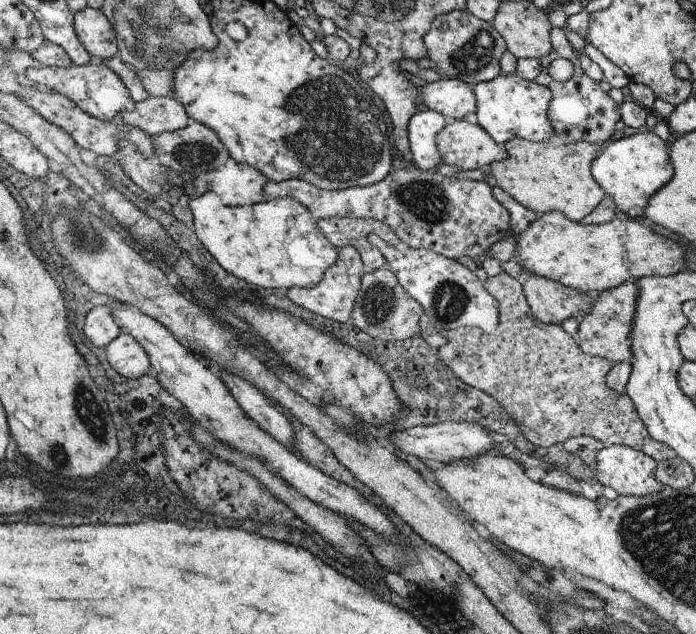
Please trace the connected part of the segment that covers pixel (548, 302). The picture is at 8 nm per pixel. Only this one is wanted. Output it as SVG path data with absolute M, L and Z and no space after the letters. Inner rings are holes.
M528 274L523 287L533 315L546 324L560 325L571 316L580 319L592 306L582 300L581 292L555 280Z

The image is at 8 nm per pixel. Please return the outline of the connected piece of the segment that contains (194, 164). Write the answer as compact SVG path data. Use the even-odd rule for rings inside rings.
M191 120L186 128L165 132L153 138L153 148L157 159L169 169L176 170L177 174L188 172L200 176L215 168L226 164L230 158L227 148L220 137L208 125Z

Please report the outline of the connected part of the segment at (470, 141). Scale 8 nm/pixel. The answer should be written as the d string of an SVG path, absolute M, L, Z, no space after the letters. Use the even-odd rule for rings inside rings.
M463 119L449 120L448 124L438 133L437 147L442 155L442 164L457 166L462 170L476 170L491 165L494 161L503 161L508 153L505 145L496 141L478 124L471 124Z

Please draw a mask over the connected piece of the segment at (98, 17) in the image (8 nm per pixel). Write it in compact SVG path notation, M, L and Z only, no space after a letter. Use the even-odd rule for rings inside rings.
M86 7L73 13L73 23L81 44L94 60L106 60L118 55L117 36L112 22L102 10Z

